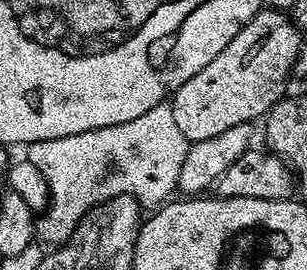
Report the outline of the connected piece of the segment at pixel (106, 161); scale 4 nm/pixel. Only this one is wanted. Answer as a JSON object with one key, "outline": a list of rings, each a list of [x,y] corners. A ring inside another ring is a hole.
{"outline":[[[161,103],[150,107],[146,115],[130,119],[130,123],[118,123],[94,131],[82,131],[78,135],[66,135],[62,139],[34,141],[26,149],[26,160],[38,167],[49,184],[49,203],[45,212],[39,214],[35,222],[35,236],[44,240],[48,247],[59,247],[74,235],[78,223],[96,205],[109,201],[118,195],[137,198],[141,206],[159,207],[177,192],[178,174],[186,160],[190,142],[182,135],[174,120],[171,104]]]}

